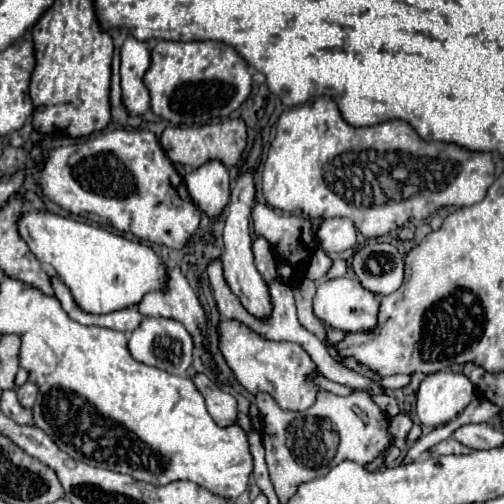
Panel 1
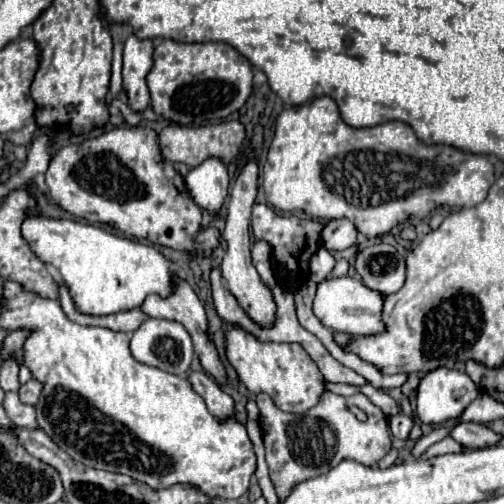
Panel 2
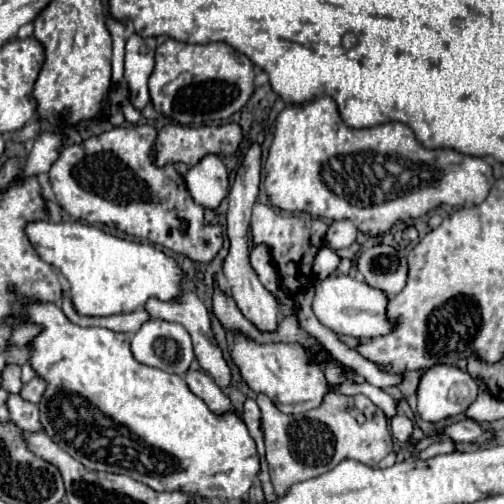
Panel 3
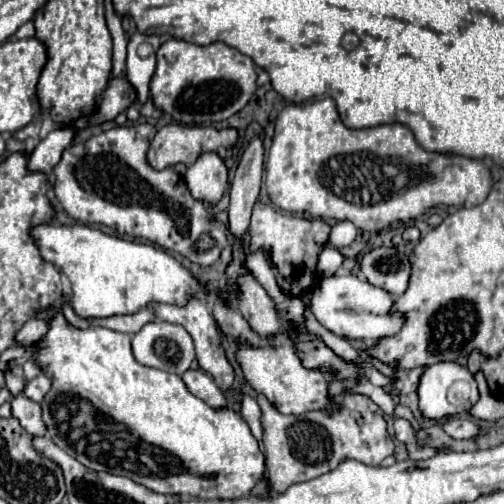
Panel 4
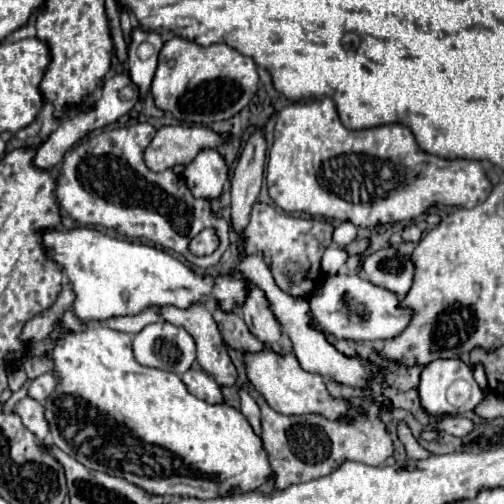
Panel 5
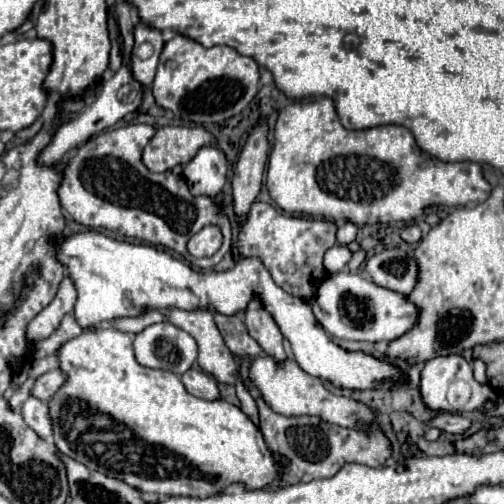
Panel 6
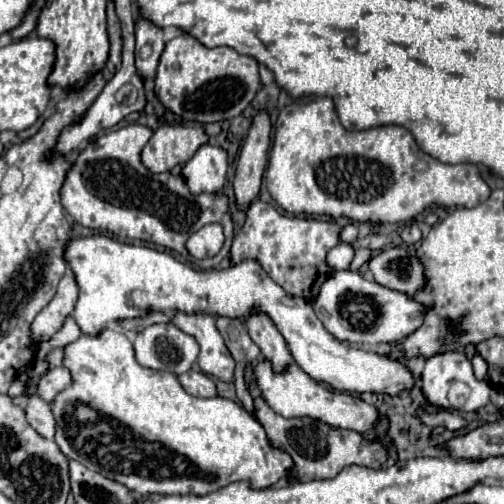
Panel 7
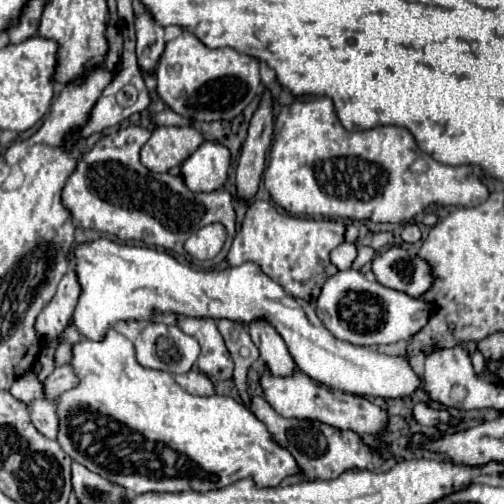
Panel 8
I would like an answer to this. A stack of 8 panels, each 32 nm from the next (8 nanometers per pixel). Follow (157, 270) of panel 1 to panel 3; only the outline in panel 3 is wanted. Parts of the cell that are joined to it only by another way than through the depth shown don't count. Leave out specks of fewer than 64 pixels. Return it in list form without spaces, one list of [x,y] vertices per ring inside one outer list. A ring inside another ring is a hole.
[[[50,220],[32,222],[26,226],[26,234],[40,254],[40,258],[54,268],[58,268],[66,280],[70,282],[70,300],[80,316],[112,316],[112,314],[126,314],[142,308],[148,298],[156,296],[158,300],[178,300],[188,278],[186,272],[178,266],[178,262],[170,256],[166,256],[162,250],[154,248],[152,244],[140,244],[122,240],[116,236],[110,236],[102,232],[100,228],[82,224],[82,222],[60,222],[54,224]]]

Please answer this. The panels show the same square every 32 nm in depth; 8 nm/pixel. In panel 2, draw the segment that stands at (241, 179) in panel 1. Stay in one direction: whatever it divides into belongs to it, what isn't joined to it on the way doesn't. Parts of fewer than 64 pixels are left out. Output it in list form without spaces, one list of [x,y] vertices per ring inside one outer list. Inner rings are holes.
[[[250,152],[246,166],[236,176],[236,182],[234,182],[232,192],[228,196],[228,216],[226,216],[226,228],[222,232],[224,240],[228,242],[228,250],[226,250],[226,256],[224,256],[220,270],[222,270],[222,276],[228,284],[228,290],[232,292],[232,296],[236,296],[240,308],[252,320],[256,320],[256,324],[264,324],[264,328],[272,328],[272,324],[276,322],[276,302],[274,302],[272,292],[262,284],[262,280],[260,280],[260,276],[250,260],[250,232],[248,232],[248,228],[250,228],[250,212],[252,212],[252,206],[256,202],[256,194],[258,194],[258,156],[256,156],[256,152]]]

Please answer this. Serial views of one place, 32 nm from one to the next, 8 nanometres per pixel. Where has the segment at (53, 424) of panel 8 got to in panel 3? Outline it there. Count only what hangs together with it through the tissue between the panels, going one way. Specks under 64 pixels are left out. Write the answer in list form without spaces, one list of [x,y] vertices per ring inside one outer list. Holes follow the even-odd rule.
[[[10,394],[6,404],[10,408],[10,420],[14,420],[22,430],[44,432],[44,426],[40,424],[38,404],[32,404],[32,402],[24,400],[20,394]]]

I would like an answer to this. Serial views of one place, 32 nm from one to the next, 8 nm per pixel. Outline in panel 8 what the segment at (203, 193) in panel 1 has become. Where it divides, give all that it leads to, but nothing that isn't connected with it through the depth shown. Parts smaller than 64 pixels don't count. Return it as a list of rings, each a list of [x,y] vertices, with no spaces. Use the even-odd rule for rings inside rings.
[[[202,142],[184,162],[182,178],[192,192],[214,192],[224,186],[230,150],[218,142]]]

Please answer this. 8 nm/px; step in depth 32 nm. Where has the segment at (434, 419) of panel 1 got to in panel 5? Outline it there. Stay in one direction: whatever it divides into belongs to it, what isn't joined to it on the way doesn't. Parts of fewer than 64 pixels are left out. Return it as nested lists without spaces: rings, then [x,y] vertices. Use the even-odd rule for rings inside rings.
[[[460,358],[434,360],[432,364],[426,364],[422,368],[418,393],[422,408],[434,416],[474,410],[488,394],[486,390],[482,390],[476,384],[476,380],[472,376],[472,368],[468,364],[464,364]],[[456,380],[464,380],[470,384],[470,398],[462,406],[454,406],[452,402],[448,402],[448,390]]]

